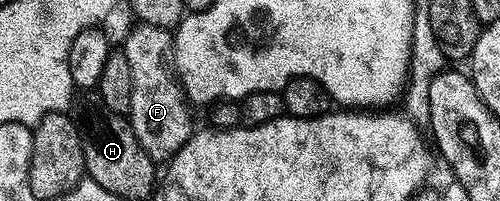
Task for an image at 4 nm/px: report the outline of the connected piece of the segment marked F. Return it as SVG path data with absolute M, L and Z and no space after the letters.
M141 22L135 25L127 34L124 45L128 66L132 66L132 94L128 119L140 146L150 155L150 159L166 162L186 145L187 138L192 135L189 108L191 105L172 63L174 37L171 29Z

